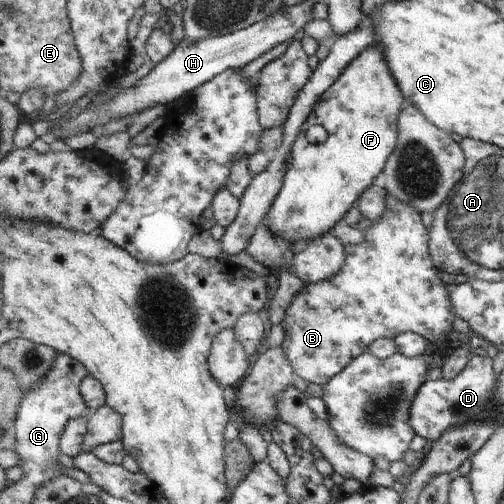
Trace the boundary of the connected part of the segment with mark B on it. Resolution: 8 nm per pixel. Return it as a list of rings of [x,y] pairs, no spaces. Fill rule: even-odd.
[[[387,194],[386,199],[387,208],[389,208],[387,214],[385,214],[381,220],[377,220],[371,228],[368,228],[364,233],[364,241],[357,245],[346,245],[348,252],[342,272],[329,280],[323,280],[315,284],[305,284],[303,290],[293,298],[291,306],[287,308],[285,318],[283,318],[283,321],[280,323],[280,325],[283,326],[283,330],[285,330],[285,340],[282,346],[283,352],[286,352],[287,358],[291,361],[291,366],[294,368],[295,374],[303,378],[306,382],[319,385],[329,384],[329,382],[336,376],[339,376],[343,370],[349,368],[359,356],[369,353],[371,344],[382,338],[394,339],[404,332],[413,331],[423,336],[423,338],[427,340],[430,350],[435,352],[444,351],[446,349],[446,343],[448,340],[451,340],[451,334],[454,333],[452,324],[457,316],[455,316],[455,308],[453,302],[451,302],[451,290],[447,288],[447,284],[439,278],[439,270],[437,266],[435,266],[434,258],[430,253],[430,230],[423,225],[421,212],[419,212],[417,208],[413,208],[411,204],[403,204],[403,200],[397,200],[397,198],[391,196],[391,194]]]

